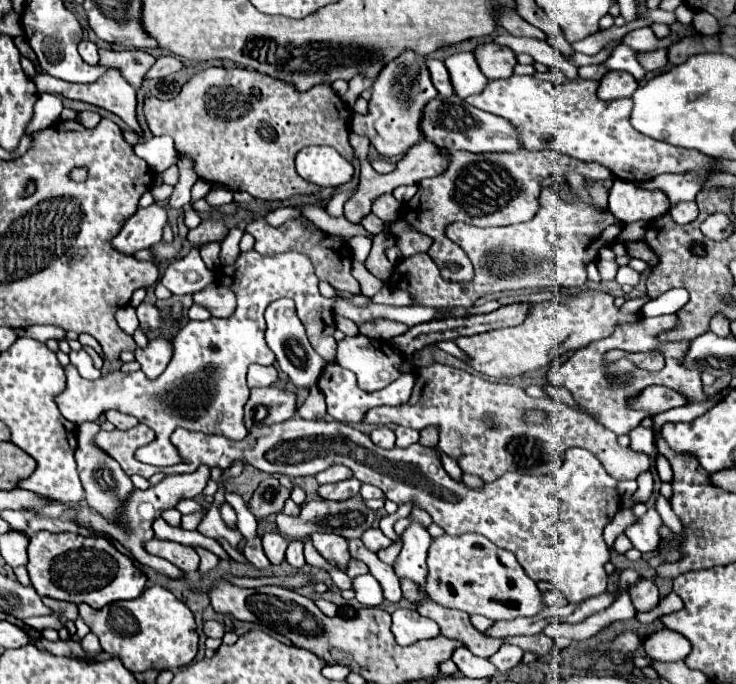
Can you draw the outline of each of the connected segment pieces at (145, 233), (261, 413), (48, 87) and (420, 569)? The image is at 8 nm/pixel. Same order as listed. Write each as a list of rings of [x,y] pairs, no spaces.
[[[161,204],[149,208],[139,208],[129,222],[125,222],[119,236],[113,240],[113,246],[125,254],[135,254],[141,248],[151,248],[161,242],[163,228],[167,224],[167,212]]]
[[[277,386],[253,388],[245,404],[245,426],[267,426],[285,422],[295,414],[297,396]]]
[[[107,70],[99,80],[95,80],[93,84],[67,84],[63,80],[55,80],[49,74],[37,74],[35,76],[35,84],[39,88],[39,92],[53,92],[59,94],[63,98],[69,100],[81,100],[93,106],[99,106],[103,110],[109,110],[113,114],[117,114],[129,128],[133,128],[133,132],[139,136],[139,142],[143,142],[143,130],[139,128],[137,122],[137,114],[135,114],[135,106],[137,106],[137,98],[135,98],[135,88],[117,72],[117,70]]]
[[[411,522],[401,534],[403,548],[393,564],[397,578],[411,578],[423,588],[423,578],[427,576],[427,550],[431,546],[431,536],[427,528],[419,522]]]

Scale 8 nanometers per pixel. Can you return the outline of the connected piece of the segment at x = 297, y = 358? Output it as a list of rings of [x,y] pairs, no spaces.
[[[277,300],[271,302],[265,310],[265,322],[267,322],[267,330],[265,330],[265,342],[271,348],[271,352],[277,358],[279,368],[295,382],[295,386],[299,388],[309,388],[313,384],[317,384],[319,374],[323,372],[323,368],[327,366],[327,362],[311,348],[307,334],[305,334],[305,326],[301,324],[301,320],[297,318],[295,312],[295,304],[291,300]]]

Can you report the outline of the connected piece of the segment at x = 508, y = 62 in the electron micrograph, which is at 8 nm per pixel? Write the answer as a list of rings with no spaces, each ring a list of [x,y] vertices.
[[[483,42],[475,50],[475,60],[479,70],[489,78],[489,80],[499,80],[499,78],[509,78],[513,74],[513,66],[517,64],[515,54],[507,46],[499,46],[495,42]]]

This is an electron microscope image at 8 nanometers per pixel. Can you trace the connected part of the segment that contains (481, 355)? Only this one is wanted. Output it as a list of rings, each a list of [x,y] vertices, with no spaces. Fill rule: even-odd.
[[[584,285],[579,288],[559,287],[562,293],[569,295],[565,302],[545,300],[541,304],[531,304],[527,318],[519,326],[455,338],[453,342],[465,352],[467,364],[475,372],[491,378],[513,378],[543,368],[565,352],[579,350],[591,342],[607,338],[619,324],[633,324],[641,320],[639,314],[621,314],[613,304],[615,298],[611,294],[601,290],[585,290]]]

